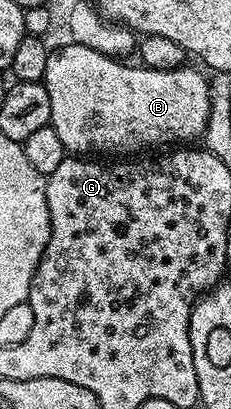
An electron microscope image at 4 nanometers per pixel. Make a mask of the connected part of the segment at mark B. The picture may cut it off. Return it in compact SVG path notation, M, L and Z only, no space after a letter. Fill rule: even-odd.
M74 41L68 45L50 53L43 79L47 96L51 96L51 124L59 132L66 151L77 156L133 156L140 146L165 148L170 144L189 144L192 138L200 139L204 135L211 108L211 82L199 71L192 70L192 65L176 66L174 70L152 70L140 64L125 66L129 64L103 56L95 48Z

